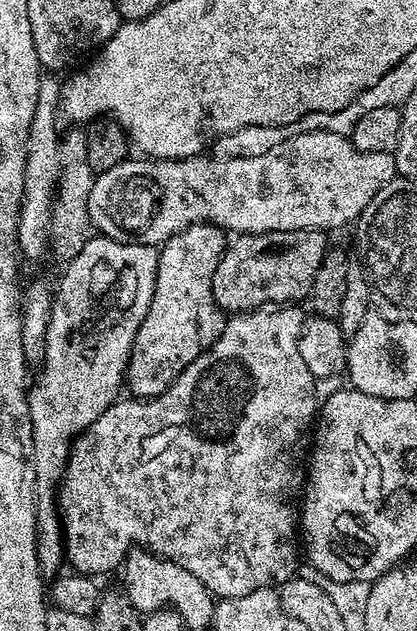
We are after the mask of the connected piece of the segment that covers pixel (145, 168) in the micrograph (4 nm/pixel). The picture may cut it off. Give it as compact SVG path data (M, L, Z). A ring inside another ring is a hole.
M308 132L269 149L260 157L218 161L207 154L189 159L129 157L122 165L99 172L88 201L93 228L105 238L159 248L179 231L196 223L225 227L231 233L260 235L264 231L322 231L355 224L370 205L374 193L397 178L396 156L386 152L360 152L347 135Z

